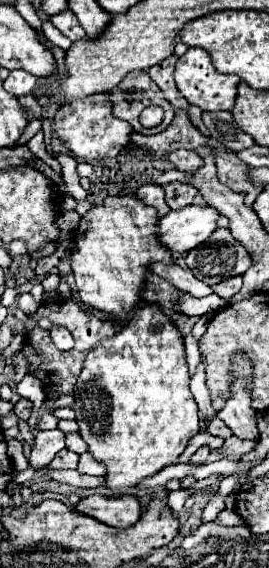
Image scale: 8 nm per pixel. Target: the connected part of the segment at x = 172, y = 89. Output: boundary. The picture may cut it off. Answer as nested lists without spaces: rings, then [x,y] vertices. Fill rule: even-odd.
[[[174,54],[174,56],[166,58],[164,62],[152,66],[148,70],[148,74],[158,84],[158,88],[164,92],[166,100],[174,106],[174,110],[188,110],[188,100],[178,92],[176,82],[174,82],[174,64],[176,64],[176,60],[178,60],[178,56]]]

